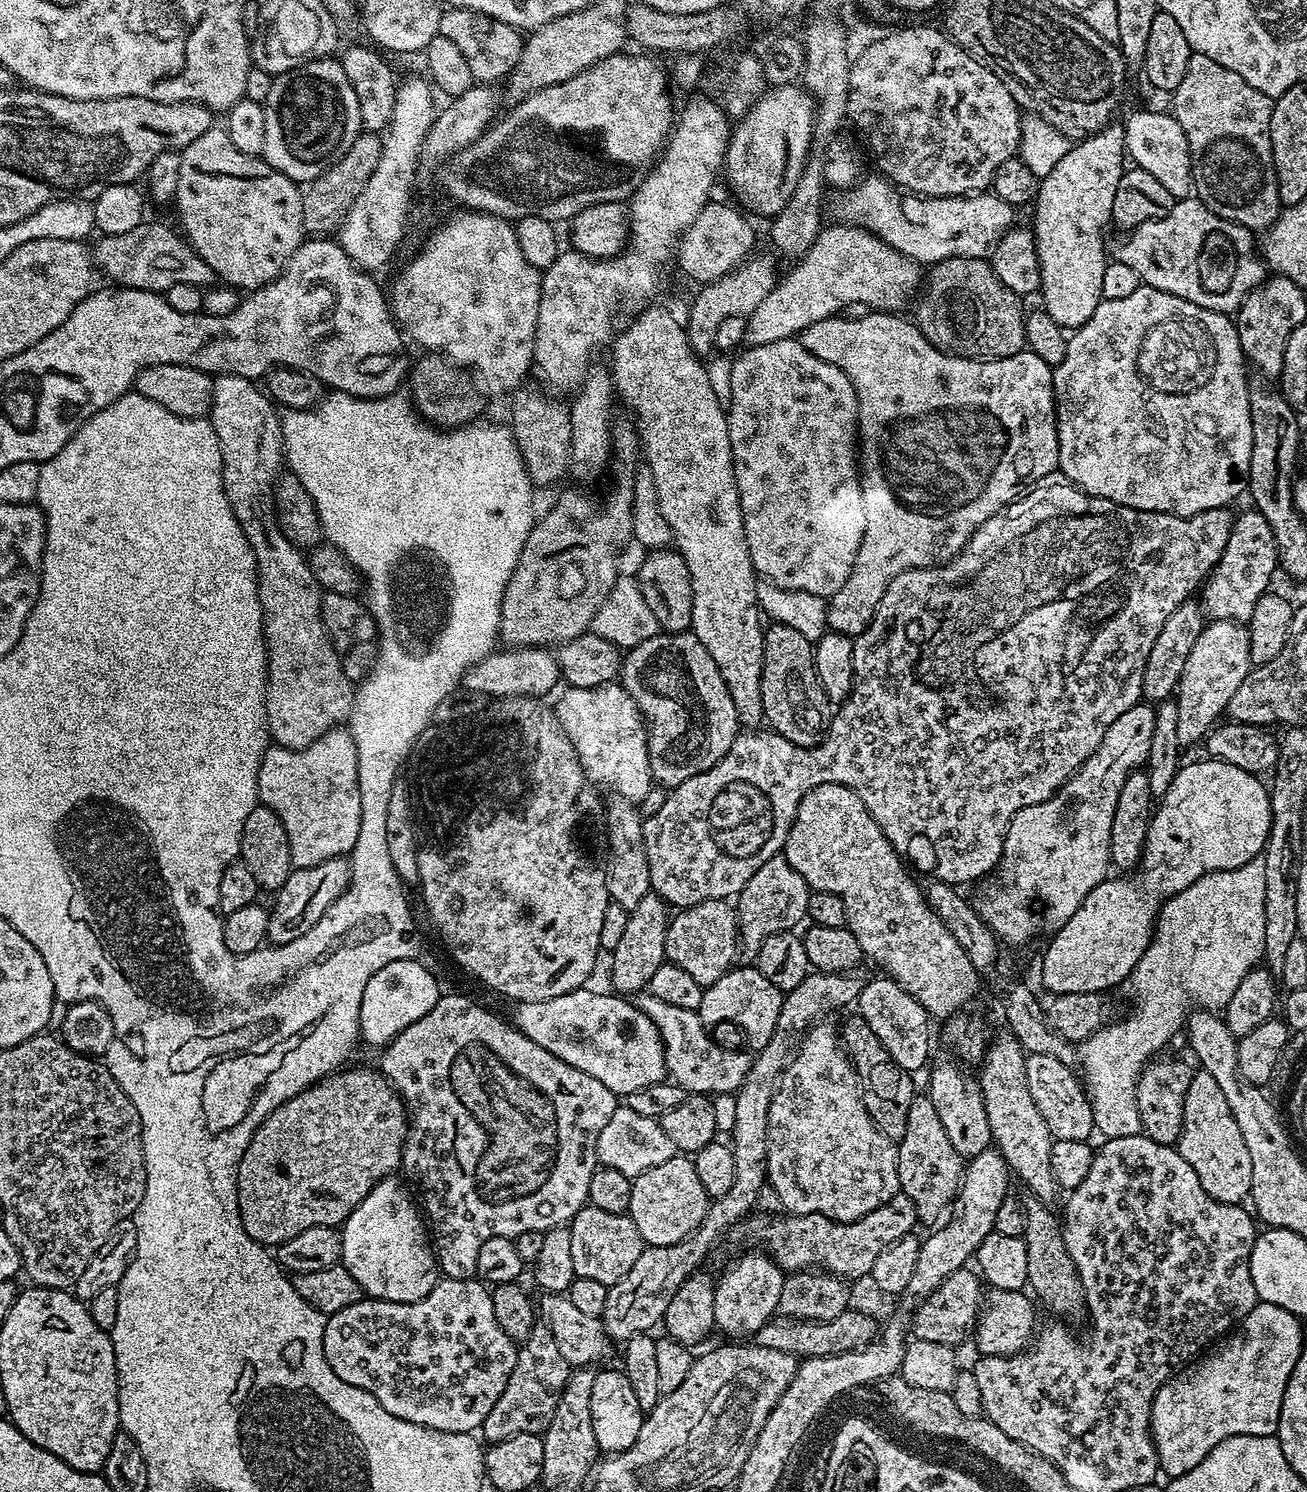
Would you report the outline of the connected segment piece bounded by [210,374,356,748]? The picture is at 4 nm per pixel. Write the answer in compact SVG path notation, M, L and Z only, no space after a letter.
M226 374L225 376L217 375L212 381L210 419L216 441L220 447L220 457L222 458L220 473L222 474L222 486L226 494L226 502L230 502L230 510L234 514L238 526L242 526L242 534L246 534L246 542L250 542L252 553L256 559L256 581L258 582L258 594L260 595L260 605L264 615L264 644L268 647L268 685L266 686L268 735L273 745L282 748L305 748L310 746L310 742L318 742L318 738L322 738L322 734L326 734L331 728L341 727L347 721L348 715L352 712L352 703L356 693L354 691L354 682L350 678L346 678L346 670L342 670L342 662L338 658L336 647L332 645L332 639L328 637L328 631L324 629L324 623L320 617L320 598L322 595L320 583L316 581L314 574L310 570L307 555L288 539L283 528L280 527L276 514L276 482L282 475L282 465L285 463L281 413L278 411L277 405L270 399L267 391L257 381L247 380L234 374Z

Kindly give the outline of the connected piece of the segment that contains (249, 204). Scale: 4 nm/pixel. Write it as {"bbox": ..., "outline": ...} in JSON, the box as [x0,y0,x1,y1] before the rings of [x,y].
{"bbox":[174,126,306,290],"outline":[[[213,126],[182,149],[174,199],[174,207],[180,211],[179,227],[193,250],[216,271],[217,277],[237,290],[261,288],[283,272],[306,236],[302,222],[302,196],[297,181],[286,178],[259,156],[242,154],[242,150],[230,142],[230,134],[223,127]]]}

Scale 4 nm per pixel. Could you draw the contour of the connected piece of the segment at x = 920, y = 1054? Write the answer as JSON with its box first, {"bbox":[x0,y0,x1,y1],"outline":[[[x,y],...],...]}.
{"bbox":[858,978,934,1074],"outline":[[[880,978],[884,980],[869,979],[864,989],[860,992],[858,1001],[858,1015],[874,1030],[874,1035],[878,1037],[878,1042],[886,1046],[886,1054],[902,1066],[902,1070],[913,1074],[919,1073],[918,1070],[924,1063],[929,1063],[928,1055],[932,1052],[932,1040],[934,1044],[934,1032],[928,1029],[930,1017],[913,996],[906,994],[898,982],[891,978]]]}

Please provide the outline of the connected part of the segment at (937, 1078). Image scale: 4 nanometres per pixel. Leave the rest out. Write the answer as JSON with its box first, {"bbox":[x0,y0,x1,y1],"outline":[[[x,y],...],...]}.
{"bbox":[926,1059,993,1158],"outline":[[[947,1059],[931,1065],[933,1068],[928,1076],[926,1095],[932,1100],[954,1150],[958,1150],[960,1156],[971,1158],[993,1147],[990,1122],[986,1119],[986,1102],[982,1102],[979,1079],[973,1073],[971,1076],[968,1073],[971,1071],[965,1070],[955,1059]]]}

